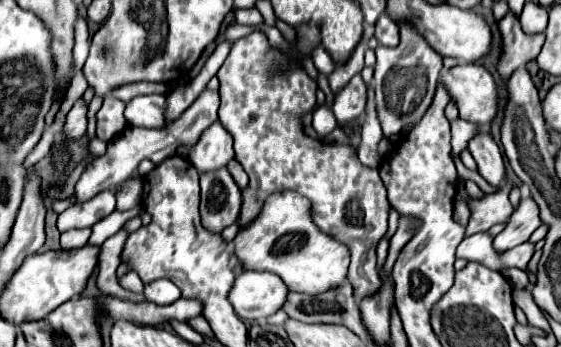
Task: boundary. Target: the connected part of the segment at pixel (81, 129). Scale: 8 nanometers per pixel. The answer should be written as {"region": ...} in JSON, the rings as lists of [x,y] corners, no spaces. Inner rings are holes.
{"region":[[[79,99],[67,115],[63,133],[67,133],[67,141],[75,141],[81,139],[85,131],[87,131],[87,105],[83,103],[83,99]]]}

